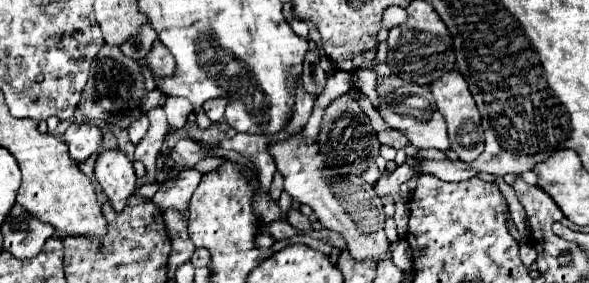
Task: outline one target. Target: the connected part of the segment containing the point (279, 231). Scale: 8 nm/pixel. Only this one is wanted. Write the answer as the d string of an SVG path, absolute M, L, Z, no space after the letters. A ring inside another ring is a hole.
M271 222L271 224L269 224L269 232L271 232L271 236L277 238L277 240L283 240L283 238L291 238L291 236L303 234L303 232L295 230L295 228L293 228L291 224L287 224L287 222Z

